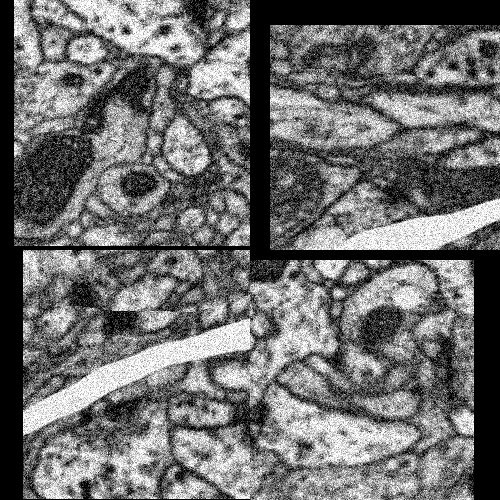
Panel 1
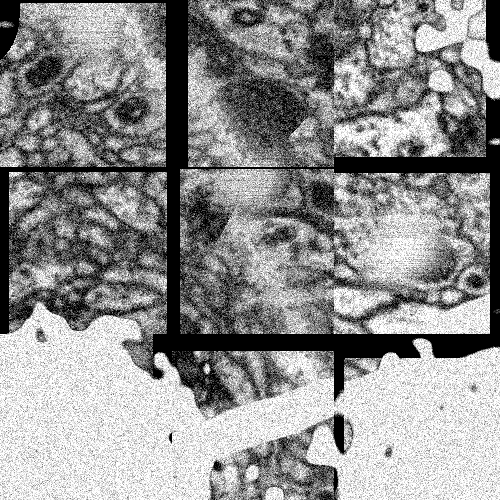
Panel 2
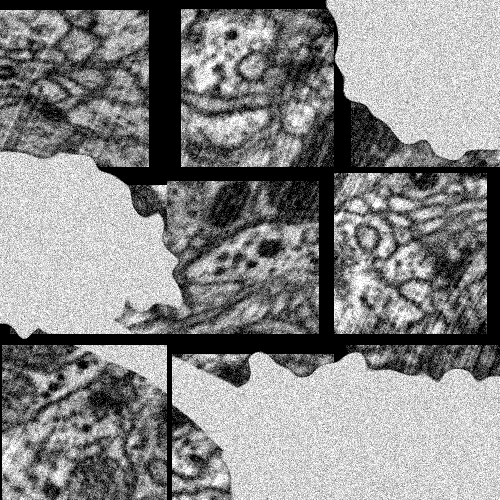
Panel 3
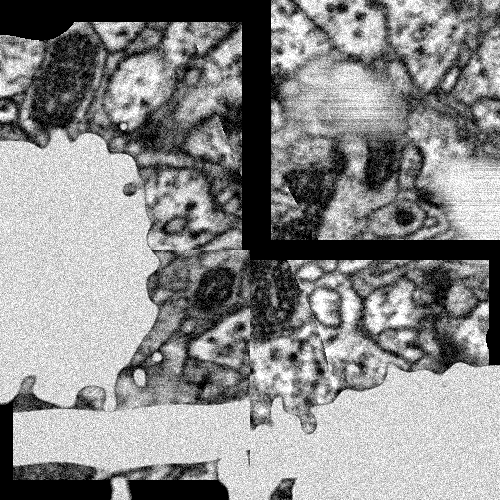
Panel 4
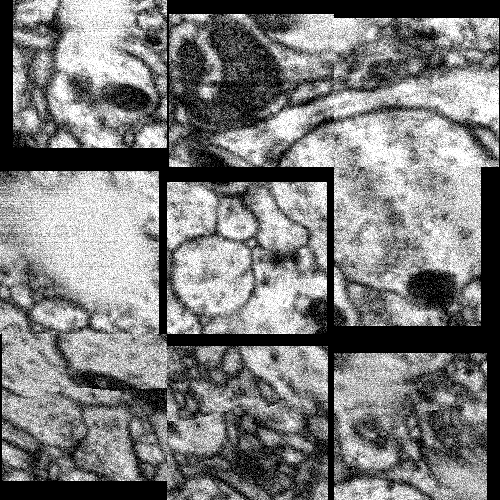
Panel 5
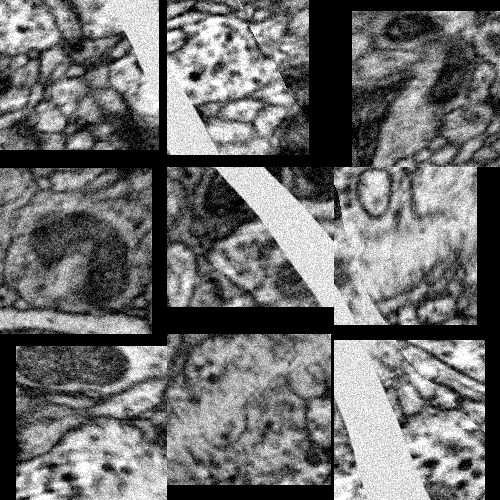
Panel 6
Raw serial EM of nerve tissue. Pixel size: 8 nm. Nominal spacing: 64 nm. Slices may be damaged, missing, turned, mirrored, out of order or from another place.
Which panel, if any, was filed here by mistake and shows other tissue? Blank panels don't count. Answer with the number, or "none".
5

